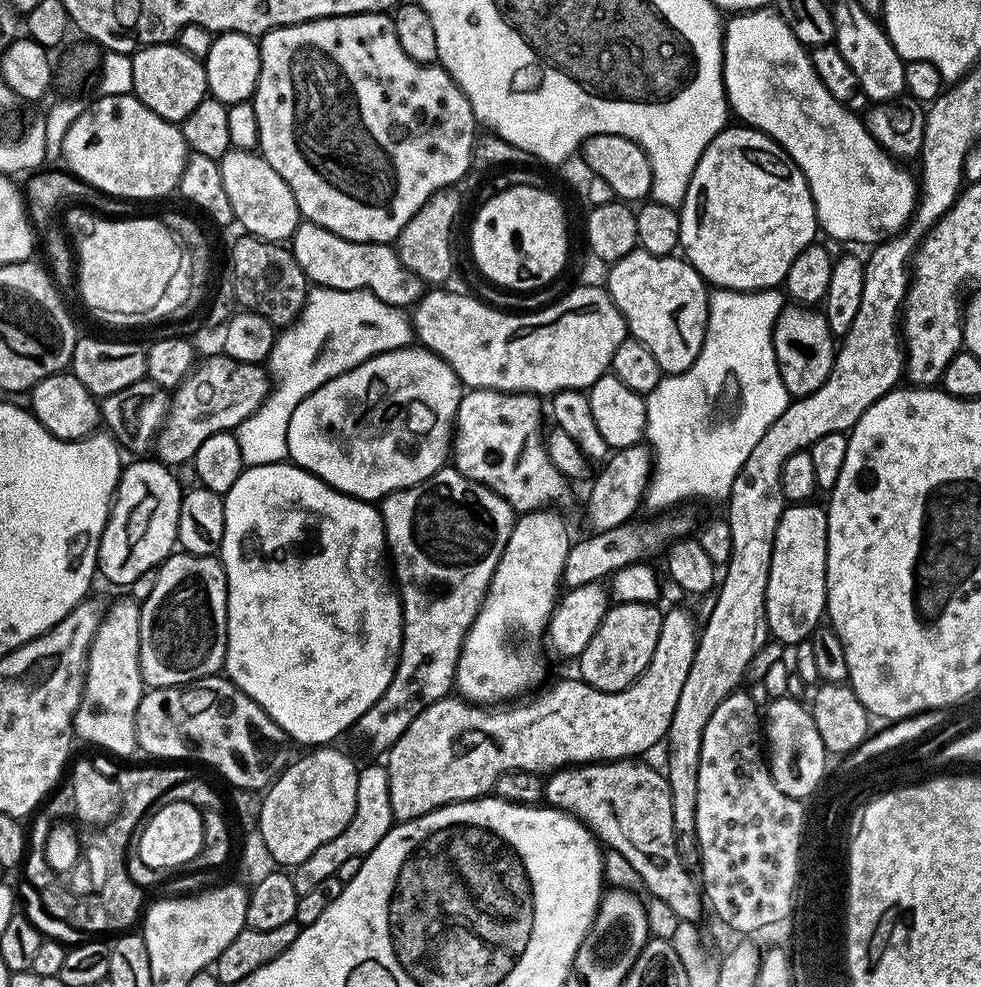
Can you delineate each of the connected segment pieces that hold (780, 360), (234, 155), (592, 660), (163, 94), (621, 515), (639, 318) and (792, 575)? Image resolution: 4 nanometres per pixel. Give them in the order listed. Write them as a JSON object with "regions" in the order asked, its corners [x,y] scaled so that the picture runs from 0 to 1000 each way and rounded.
{"regions":[[[[800,310],[787,331],[787,350],[793,379],[804,402],[830,399],[830,395],[834,395],[834,391],[838,391],[842,383],[846,383],[854,349],[839,315],[828,310]]],[[[236,150],[222,163],[226,176],[226,188],[230,188],[230,201],[234,201],[234,209],[240,226],[246,227],[248,234],[265,243],[282,245],[297,244],[308,225],[304,205],[292,188],[287,176],[271,164],[264,153],[248,154]]],[[[625,611],[616,621],[601,655],[589,667],[590,684],[595,692],[615,701],[633,701],[640,697],[659,679],[671,655],[675,638],[675,620],[669,612]]],[[[182,44],[158,45],[134,54],[137,96],[167,122],[186,124],[213,96],[210,71],[205,61],[190,55]]],[[[655,449],[637,454],[629,454],[621,461],[620,465],[615,467],[612,479],[602,487],[603,495],[599,498],[599,531],[603,534],[604,540],[626,537],[630,533],[641,530],[648,518],[653,518],[656,503],[661,499],[661,483],[665,476],[667,467],[663,461],[662,455]]],[[[655,253],[638,257],[633,263],[623,264],[618,291],[626,310],[634,318],[640,331],[640,340],[654,347],[671,367],[674,378],[698,377],[712,363],[722,329],[723,289],[692,258],[668,259]]],[[[811,509],[800,514],[795,522],[789,561],[785,565],[781,626],[786,647],[800,655],[810,655],[825,647],[841,627],[843,610],[844,521],[832,509]]]]}

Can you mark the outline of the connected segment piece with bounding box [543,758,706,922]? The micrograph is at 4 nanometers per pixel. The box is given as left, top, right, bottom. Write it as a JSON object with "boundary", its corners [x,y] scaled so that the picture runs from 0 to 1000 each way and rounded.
{"boundary":[[[637,768],[635,770],[618,770],[615,772],[604,772],[602,774],[589,774],[581,778],[568,778],[566,782],[562,783],[562,785],[555,790],[554,814],[564,819],[569,819],[573,823],[580,823],[582,827],[587,828],[588,831],[594,831],[617,856],[620,854],[626,862],[632,863],[633,869],[648,882],[649,890],[661,899],[662,906],[665,907],[671,915],[678,916],[678,918],[689,927],[688,931],[690,933],[713,933],[713,928],[716,927],[717,924],[720,924],[720,913],[710,889],[706,887],[695,873],[695,869],[691,865],[691,857],[687,849],[687,820],[683,813],[683,792],[681,791],[680,785],[678,785],[674,779],[672,782],[671,779],[664,778],[663,775],[655,774],[654,771],[655,769],[652,768]]]}

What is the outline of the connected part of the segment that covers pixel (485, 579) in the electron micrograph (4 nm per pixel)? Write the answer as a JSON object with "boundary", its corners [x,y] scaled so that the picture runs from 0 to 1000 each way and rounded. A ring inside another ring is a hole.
{"boundary":[[[464,472],[448,474],[438,484],[399,498],[386,508],[385,514],[387,524],[391,526],[393,559],[408,601],[406,622],[412,628],[412,641],[398,695],[393,695],[389,707],[385,707],[385,711],[381,711],[381,715],[377,715],[377,719],[363,730],[361,738],[375,749],[381,761],[391,764],[402,756],[402,752],[406,752],[406,748],[410,748],[410,744],[414,744],[414,736],[418,736],[434,715],[452,709],[462,700],[469,656],[497,600],[504,578],[512,565],[512,557],[516,557],[516,549],[520,549],[524,520],[516,505],[475,484]]]}

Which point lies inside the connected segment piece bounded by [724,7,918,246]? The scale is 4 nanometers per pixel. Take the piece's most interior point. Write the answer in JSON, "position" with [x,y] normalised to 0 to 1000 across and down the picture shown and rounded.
{"position":[878,196]}

